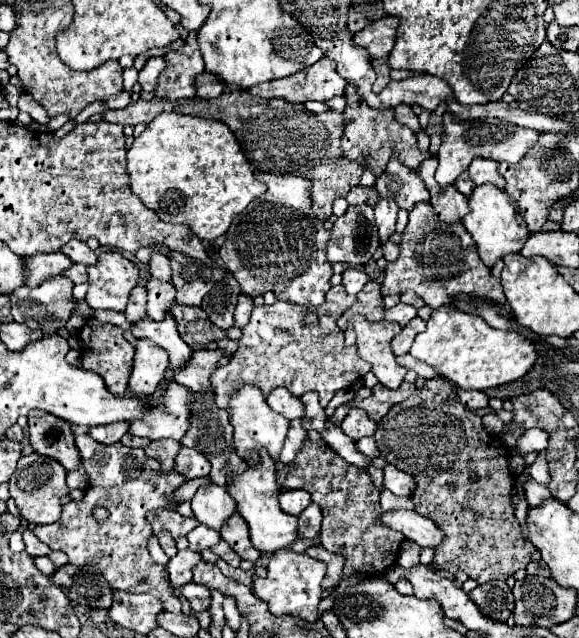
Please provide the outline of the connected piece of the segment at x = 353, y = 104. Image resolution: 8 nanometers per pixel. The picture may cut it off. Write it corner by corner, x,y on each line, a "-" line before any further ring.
347,84
345,100
347,100
347,108
343,112
341,152
347,160
357,160
361,166
369,168
375,176
381,176
393,154
397,154
401,164
405,164
411,170
417,170
419,164
431,156
431,152
421,152
417,148
417,138
411,132
411,128
395,122
393,108
373,109
367,106
365,100
357,94
357,88
353,84

